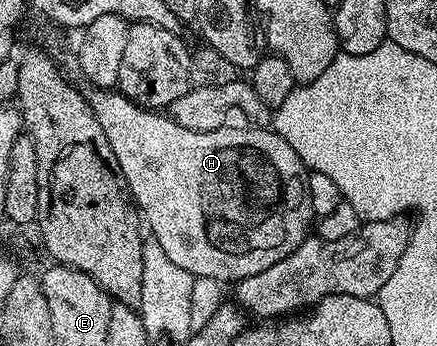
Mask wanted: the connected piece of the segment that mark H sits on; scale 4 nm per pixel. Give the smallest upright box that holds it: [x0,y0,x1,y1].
[86,88,313,283]

